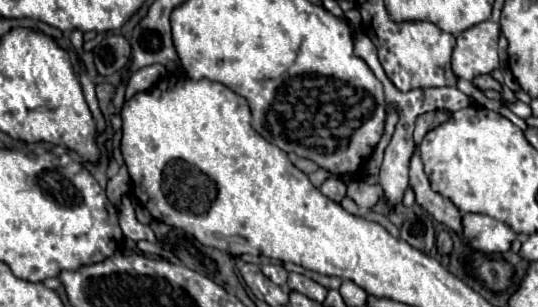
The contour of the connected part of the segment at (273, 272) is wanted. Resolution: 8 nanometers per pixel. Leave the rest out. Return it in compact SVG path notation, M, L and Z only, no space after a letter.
M265 264L261 270L263 270L263 274L265 274L271 282L275 282L275 284L281 286L281 288L285 288L285 284L287 284L287 270L285 270L281 264Z

